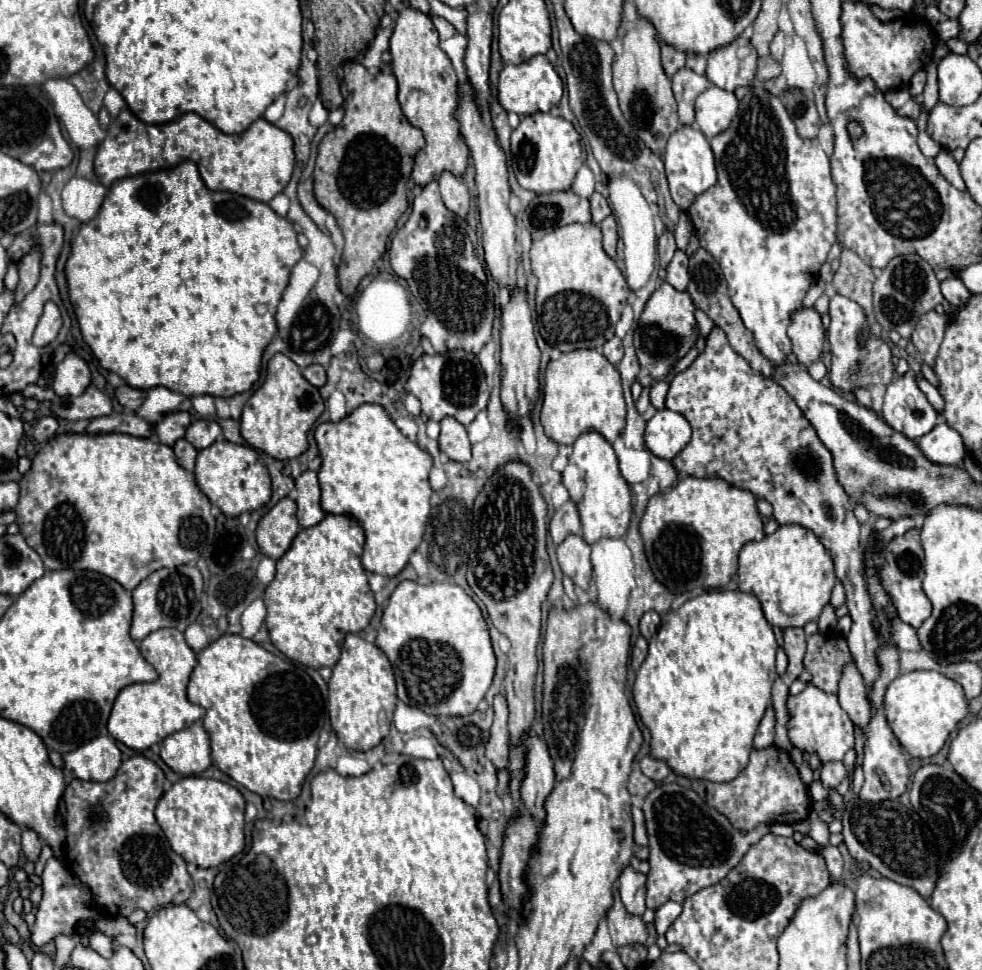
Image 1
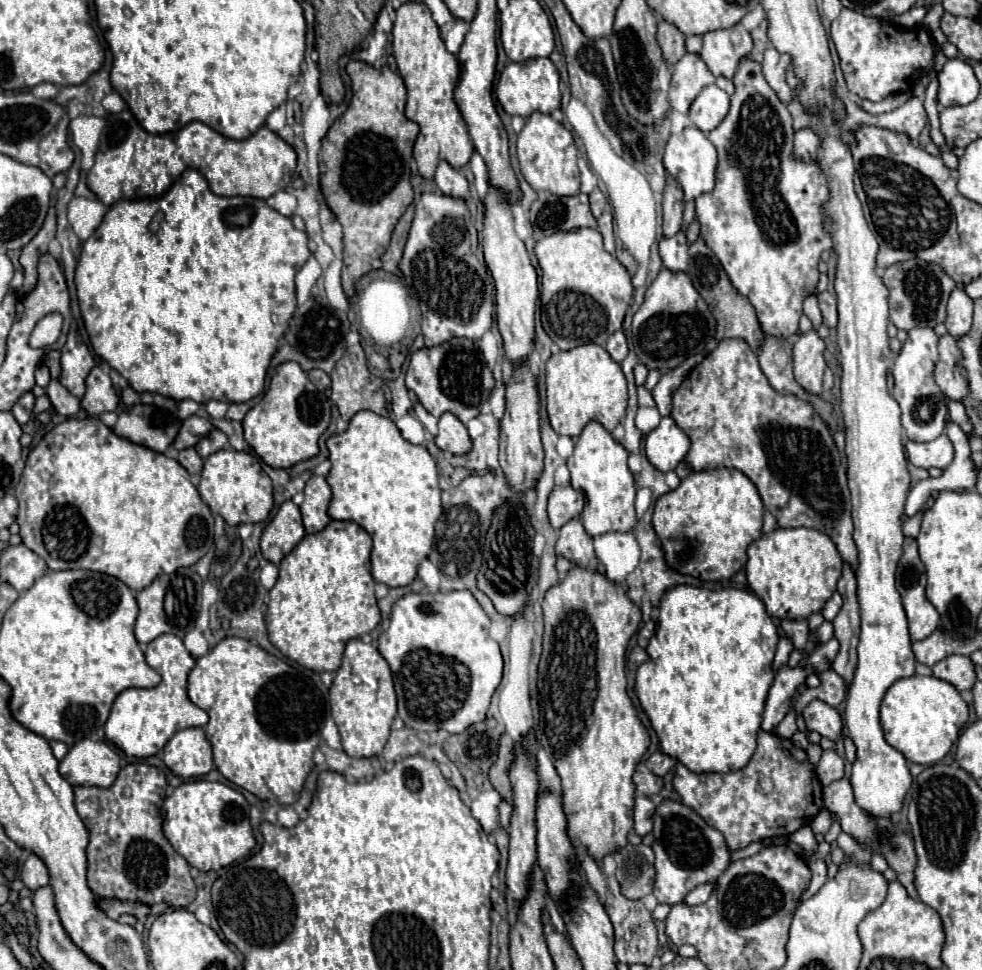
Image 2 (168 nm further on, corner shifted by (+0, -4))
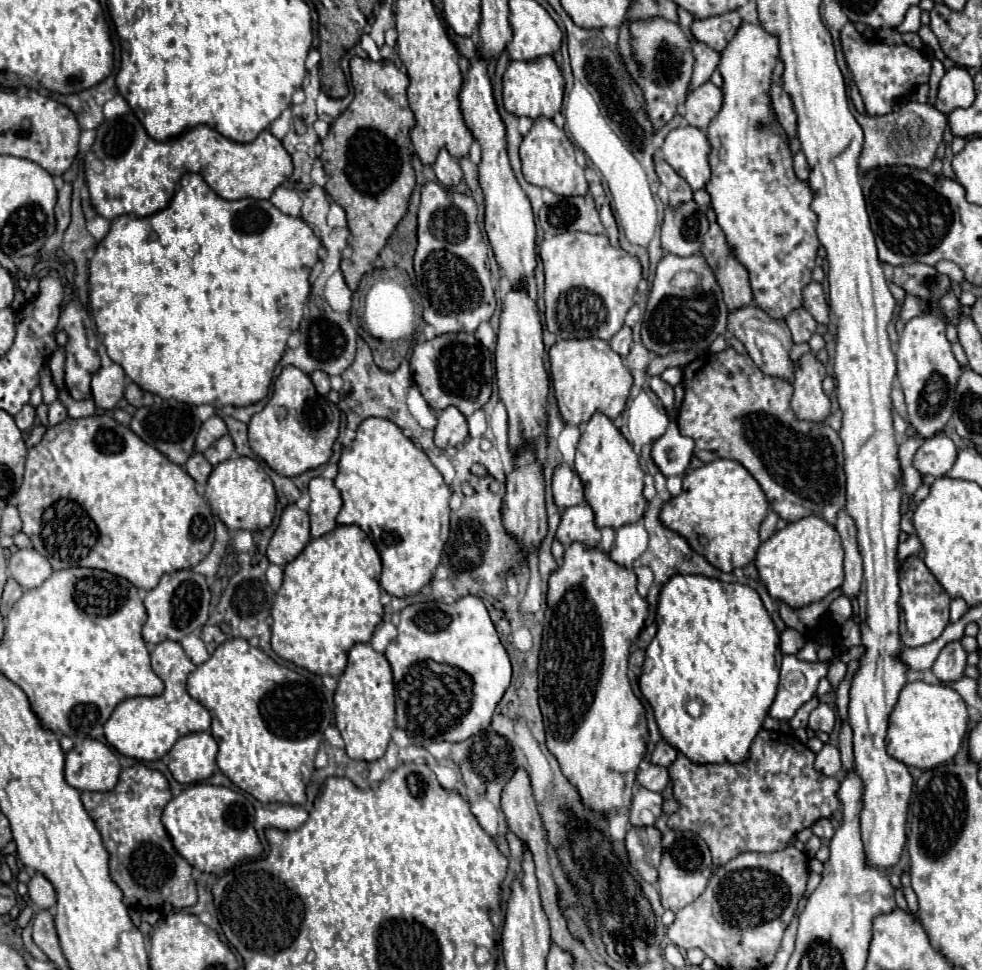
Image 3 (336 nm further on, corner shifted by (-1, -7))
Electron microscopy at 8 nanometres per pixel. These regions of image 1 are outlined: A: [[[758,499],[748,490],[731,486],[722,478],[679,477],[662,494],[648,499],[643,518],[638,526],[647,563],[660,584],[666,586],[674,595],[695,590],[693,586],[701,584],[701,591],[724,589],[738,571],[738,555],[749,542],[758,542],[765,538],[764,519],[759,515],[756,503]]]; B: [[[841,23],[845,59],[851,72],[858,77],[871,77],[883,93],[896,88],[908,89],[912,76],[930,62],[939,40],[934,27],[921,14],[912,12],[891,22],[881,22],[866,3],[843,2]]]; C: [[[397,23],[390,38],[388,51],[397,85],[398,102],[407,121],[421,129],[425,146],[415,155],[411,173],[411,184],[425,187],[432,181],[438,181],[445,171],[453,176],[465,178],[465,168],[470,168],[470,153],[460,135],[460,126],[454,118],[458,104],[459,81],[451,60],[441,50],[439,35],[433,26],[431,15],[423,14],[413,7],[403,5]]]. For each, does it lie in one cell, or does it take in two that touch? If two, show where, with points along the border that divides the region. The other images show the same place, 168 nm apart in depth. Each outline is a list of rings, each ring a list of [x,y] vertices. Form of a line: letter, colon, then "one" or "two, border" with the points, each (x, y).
A: one
B: one
C: one

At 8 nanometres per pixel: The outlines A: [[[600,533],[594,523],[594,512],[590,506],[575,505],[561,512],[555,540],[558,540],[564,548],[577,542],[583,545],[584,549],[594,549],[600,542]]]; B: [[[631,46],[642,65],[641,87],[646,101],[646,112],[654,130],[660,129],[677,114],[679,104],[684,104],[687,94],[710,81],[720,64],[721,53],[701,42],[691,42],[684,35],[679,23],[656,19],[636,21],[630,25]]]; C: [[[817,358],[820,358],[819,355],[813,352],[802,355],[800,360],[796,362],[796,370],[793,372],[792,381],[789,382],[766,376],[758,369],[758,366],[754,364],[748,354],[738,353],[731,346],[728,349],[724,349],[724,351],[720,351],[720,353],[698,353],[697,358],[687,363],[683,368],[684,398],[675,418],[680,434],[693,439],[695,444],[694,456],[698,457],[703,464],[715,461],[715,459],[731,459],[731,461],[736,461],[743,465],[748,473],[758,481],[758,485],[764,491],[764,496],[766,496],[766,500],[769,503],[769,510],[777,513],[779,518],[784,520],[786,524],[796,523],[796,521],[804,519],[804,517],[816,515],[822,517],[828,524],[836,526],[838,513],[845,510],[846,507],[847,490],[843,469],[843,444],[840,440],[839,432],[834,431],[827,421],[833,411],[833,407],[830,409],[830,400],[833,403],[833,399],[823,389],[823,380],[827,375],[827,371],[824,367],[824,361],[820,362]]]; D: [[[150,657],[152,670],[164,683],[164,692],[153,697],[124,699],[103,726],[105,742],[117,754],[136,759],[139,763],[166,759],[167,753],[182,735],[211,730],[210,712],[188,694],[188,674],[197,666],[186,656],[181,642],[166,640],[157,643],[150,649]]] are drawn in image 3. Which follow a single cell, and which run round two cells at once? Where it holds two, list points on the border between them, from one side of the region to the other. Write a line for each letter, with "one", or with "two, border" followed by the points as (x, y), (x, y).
A: one
B: two, border (693, 42), (691, 50), (694, 60), (686, 90), (688, 92)
C: two, border (791, 382), (790, 405), (793, 413), (800, 419), (826, 421)
D: one

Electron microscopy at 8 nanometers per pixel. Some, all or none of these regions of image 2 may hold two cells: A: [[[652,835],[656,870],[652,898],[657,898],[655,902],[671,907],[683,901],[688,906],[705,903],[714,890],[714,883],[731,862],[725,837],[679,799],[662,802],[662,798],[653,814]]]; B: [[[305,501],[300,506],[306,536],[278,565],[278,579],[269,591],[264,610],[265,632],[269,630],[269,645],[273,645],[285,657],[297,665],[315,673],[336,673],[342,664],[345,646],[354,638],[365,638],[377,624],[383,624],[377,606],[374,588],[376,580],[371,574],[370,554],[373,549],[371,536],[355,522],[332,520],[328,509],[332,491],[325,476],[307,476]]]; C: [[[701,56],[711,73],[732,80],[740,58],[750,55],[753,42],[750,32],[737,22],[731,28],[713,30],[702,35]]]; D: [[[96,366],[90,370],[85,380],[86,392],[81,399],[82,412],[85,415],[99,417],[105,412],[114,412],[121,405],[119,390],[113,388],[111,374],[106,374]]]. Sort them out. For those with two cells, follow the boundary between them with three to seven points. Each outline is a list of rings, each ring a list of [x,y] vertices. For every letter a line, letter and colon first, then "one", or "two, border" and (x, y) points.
A: two, border (713, 883), (710, 881), (700, 883), (684, 898), (685, 900)
B: two, border (331, 518), (319, 531), (306, 534)
C: one
D: one

